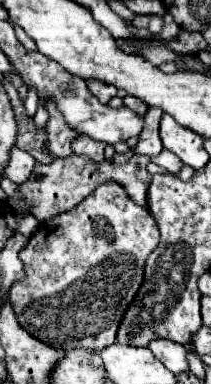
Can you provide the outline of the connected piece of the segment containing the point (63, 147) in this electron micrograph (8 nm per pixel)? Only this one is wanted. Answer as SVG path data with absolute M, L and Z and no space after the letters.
M49 106L51 118L45 126L47 130L47 152L57 158L57 156L69 156L71 154L71 142L77 134L73 134L73 130L69 130L69 126L65 126L65 122L61 122L61 114L57 114L57 110L53 110L53 106Z

